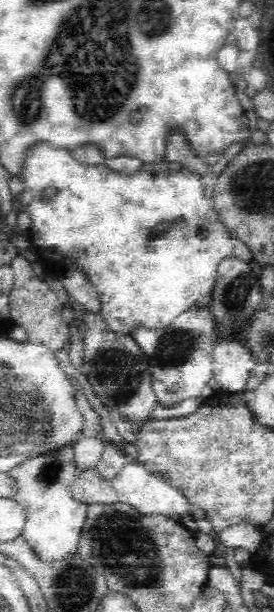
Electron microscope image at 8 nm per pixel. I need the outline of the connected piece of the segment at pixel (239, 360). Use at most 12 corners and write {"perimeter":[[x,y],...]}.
{"perimeter":[[237,341],[215,351],[213,381],[245,393],[255,361]]}

